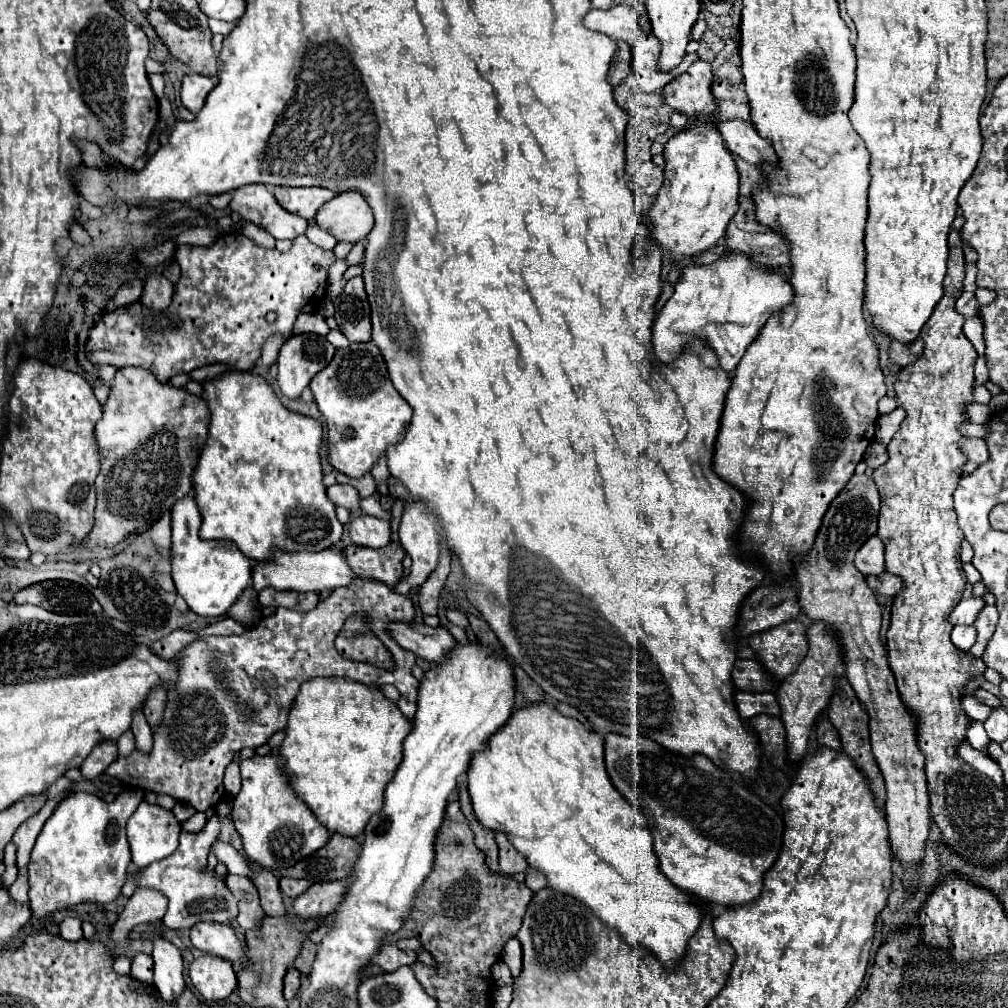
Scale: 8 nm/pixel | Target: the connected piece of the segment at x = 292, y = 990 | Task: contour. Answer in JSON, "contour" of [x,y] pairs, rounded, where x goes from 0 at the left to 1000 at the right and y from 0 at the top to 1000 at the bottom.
{"contour":[[[289,959],[283,967],[283,991],[285,993],[293,991],[293,987],[297,985],[297,979],[299,979],[299,965],[293,959]]]}

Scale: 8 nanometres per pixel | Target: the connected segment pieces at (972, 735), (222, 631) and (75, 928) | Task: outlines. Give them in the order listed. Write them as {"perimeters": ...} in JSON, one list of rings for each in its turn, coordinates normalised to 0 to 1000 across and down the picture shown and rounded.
{"perimeters":[[[[961,715],[961,721],[959,721],[959,735],[971,743],[971,745],[979,745],[979,737],[981,737],[981,731],[975,729],[977,723],[975,723],[975,717],[971,715]]],[[[225,612],[225,614],[221,614],[221,616],[213,618],[213,620],[207,620],[207,622],[203,622],[203,624],[197,624],[195,628],[199,628],[199,630],[203,632],[203,630],[237,630],[237,628],[243,628],[243,626],[245,626],[245,622],[241,622],[241,620],[235,618],[233,614]]],[[[67,909],[60,917],[60,930],[67,934],[76,934],[82,930],[81,914]]]]}

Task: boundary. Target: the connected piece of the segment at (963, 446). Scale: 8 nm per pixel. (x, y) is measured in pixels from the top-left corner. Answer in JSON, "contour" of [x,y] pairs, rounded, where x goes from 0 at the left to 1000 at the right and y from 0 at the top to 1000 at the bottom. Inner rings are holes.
{"contour":[[[956,434],[952,438],[952,445],[963,458],[973,461],[981,456],[981,445],[976,436]]]}

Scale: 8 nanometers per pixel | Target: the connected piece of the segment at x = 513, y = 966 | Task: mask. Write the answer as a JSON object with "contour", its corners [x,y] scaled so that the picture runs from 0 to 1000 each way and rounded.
{"contour":[[[505,932],[499,941],[499,955],[507,961],[507,967],[513,969],[517,965],[517,938],[515,932]]]}

